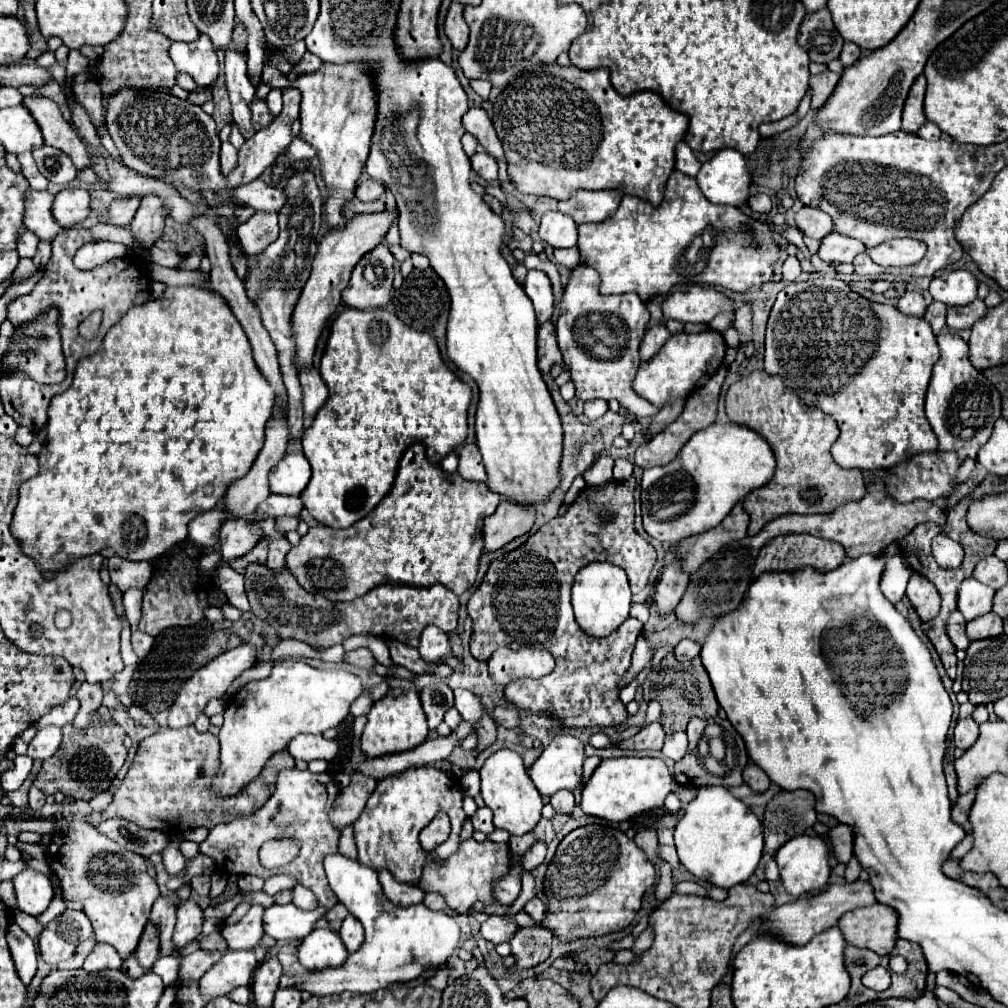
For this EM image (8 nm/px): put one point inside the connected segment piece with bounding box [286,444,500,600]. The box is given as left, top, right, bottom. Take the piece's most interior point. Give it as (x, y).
(428, 529)

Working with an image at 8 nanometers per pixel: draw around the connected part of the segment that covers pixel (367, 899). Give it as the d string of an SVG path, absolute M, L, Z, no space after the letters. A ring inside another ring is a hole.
M340 852L328 854L324 858L324 870L338 900L348 908L352 916L356 916L362 922L366 930L366 940L362 948L350 954L342 966L296 976L282 974L280 988L296 988L302 992L306 990L314 996L340 994L344 990L366 994L380 988L388 988L390 984L410 982L428 968L444 964L456 950L460 942L460 928L456 920L446 912L434 912L424 904L414 904L408 908L386 906L376 870Z

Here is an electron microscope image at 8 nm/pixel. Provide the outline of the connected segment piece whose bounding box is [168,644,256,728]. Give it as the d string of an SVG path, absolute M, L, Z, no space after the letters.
M240 644L232 650L226 650L224 654L220 654L218 658L214 658L212 662L208 662L206 666L202 666L200 670L196 670L182 686L180 694L176 696L174 704L170 706L170 714L168 714L168 726L170 728L182 728L188 724L194 724L196 716L204 712L204 706L210 698L220 698L226 694L228 686L248 668L252 668L256 664L256 648L252 644Z

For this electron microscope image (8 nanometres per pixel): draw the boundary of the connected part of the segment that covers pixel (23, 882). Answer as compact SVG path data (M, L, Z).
M26 866L14 878L14 892L16 892L18 910L30 916L42 914L54 896L52 882L44 874L32 870L30 866Z

